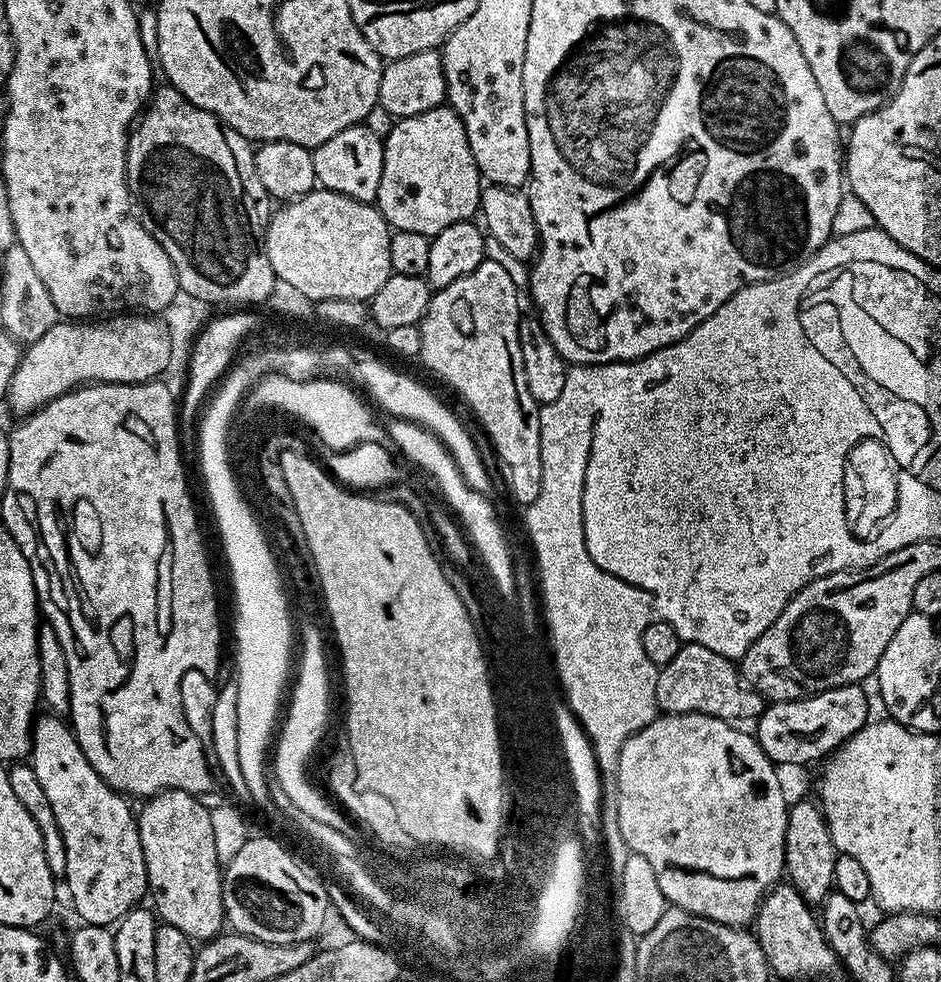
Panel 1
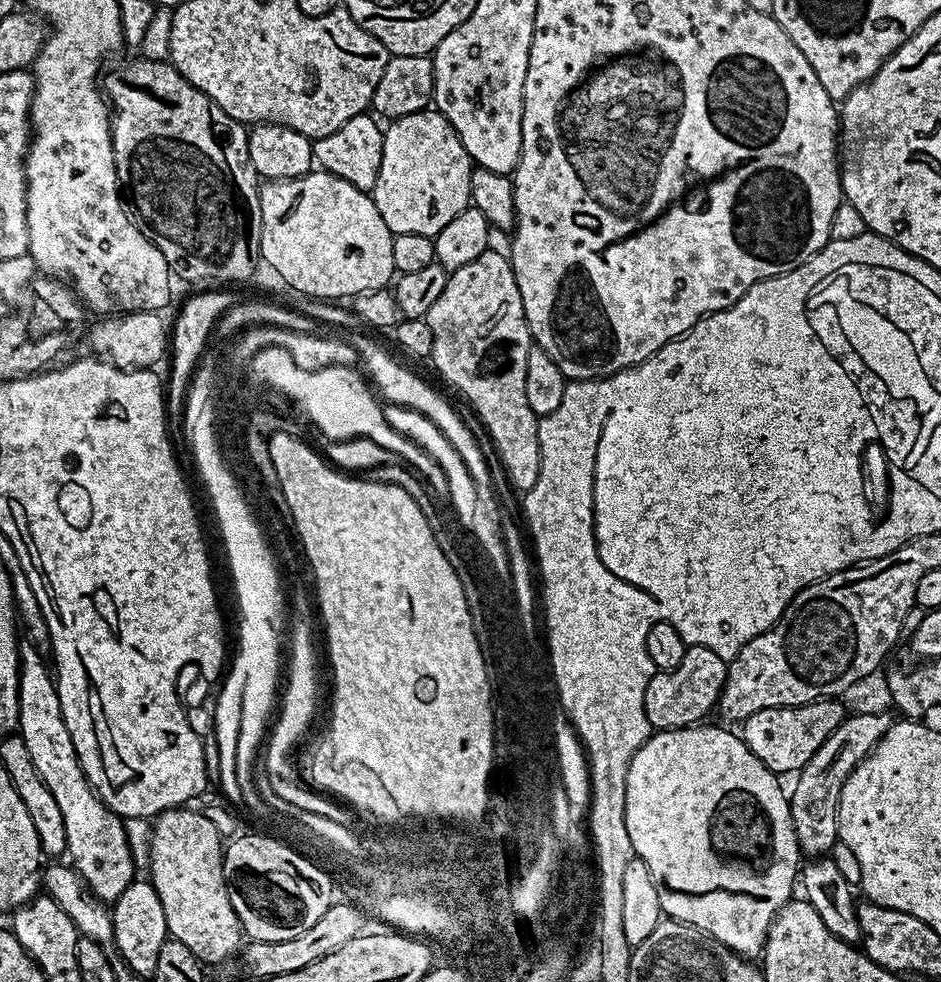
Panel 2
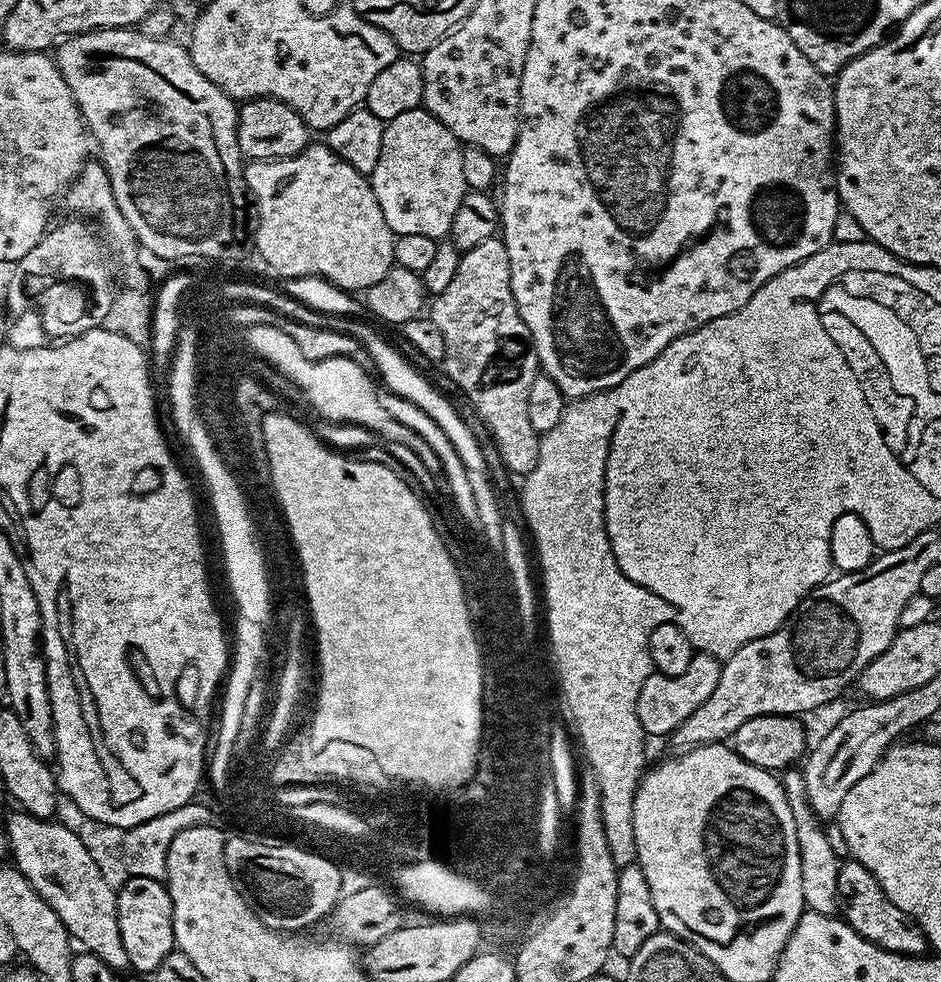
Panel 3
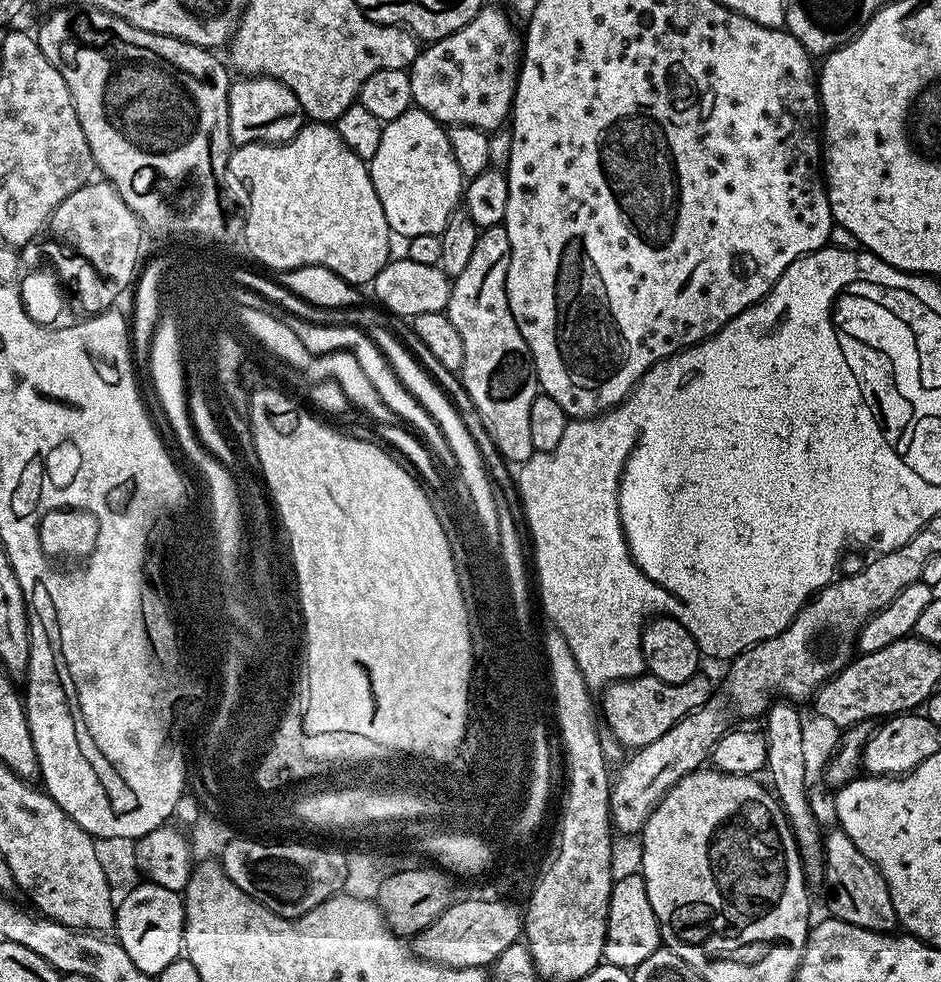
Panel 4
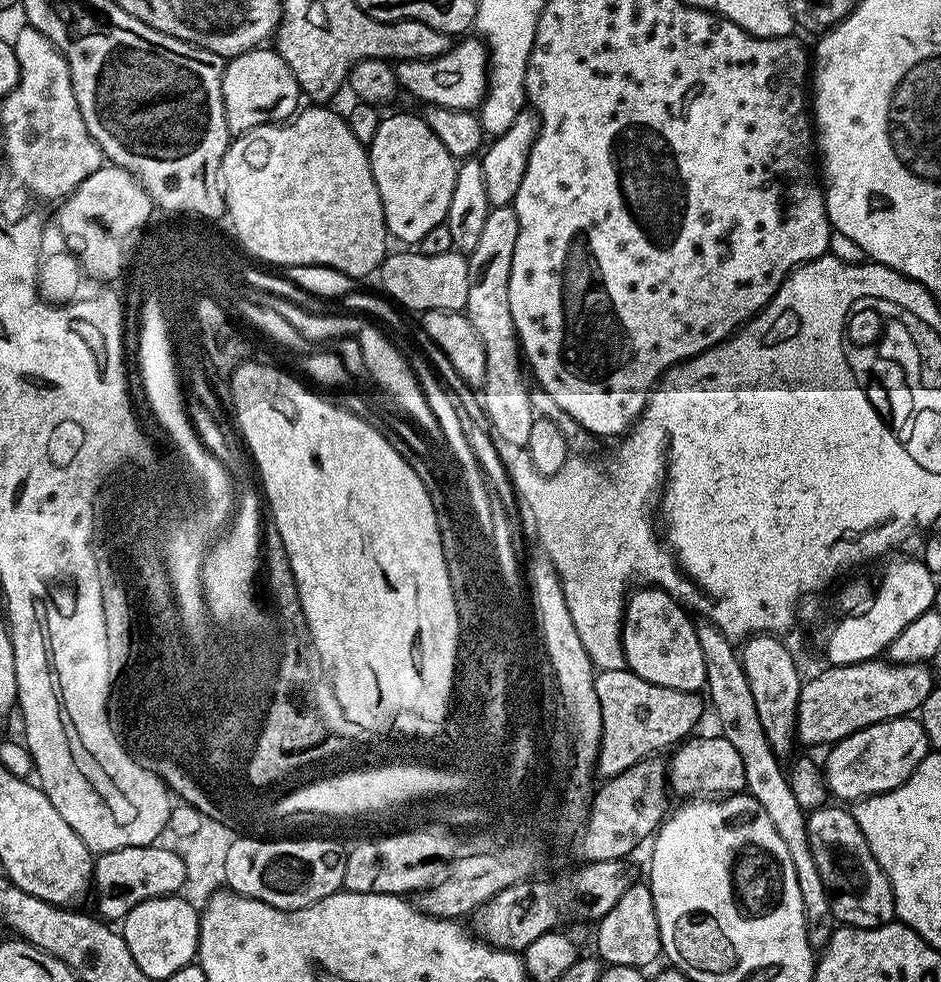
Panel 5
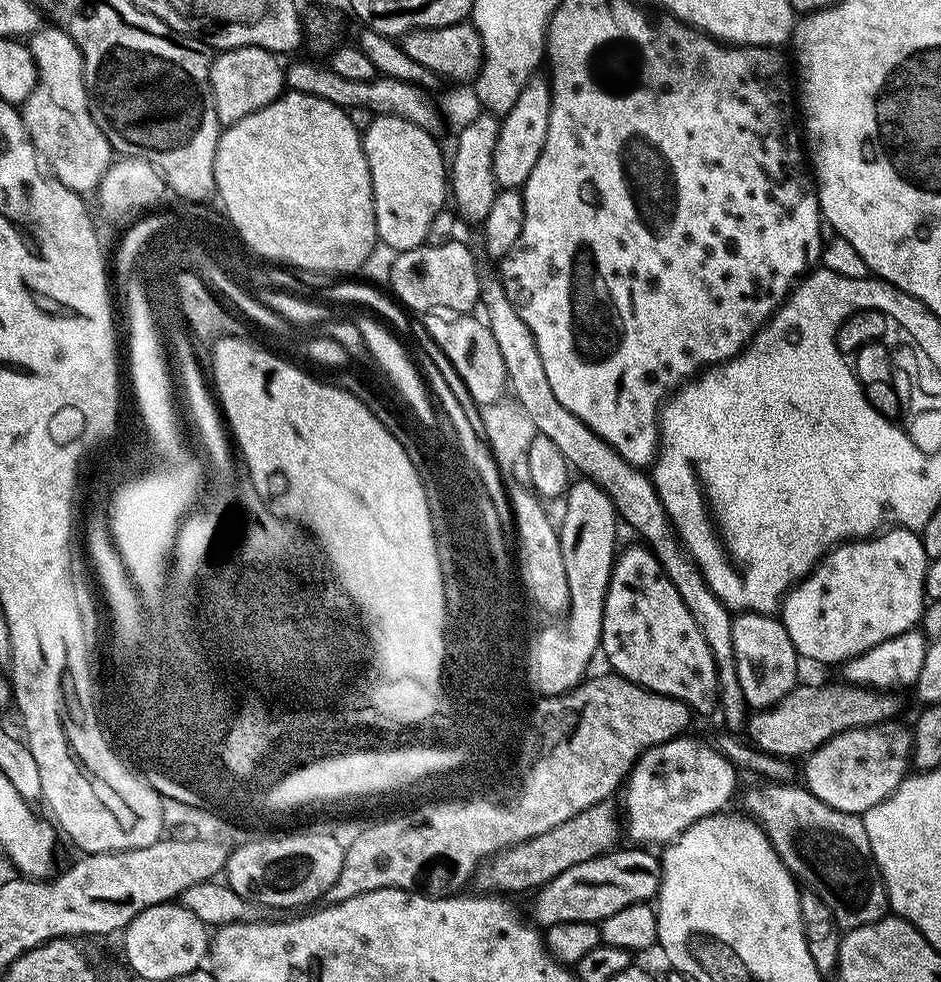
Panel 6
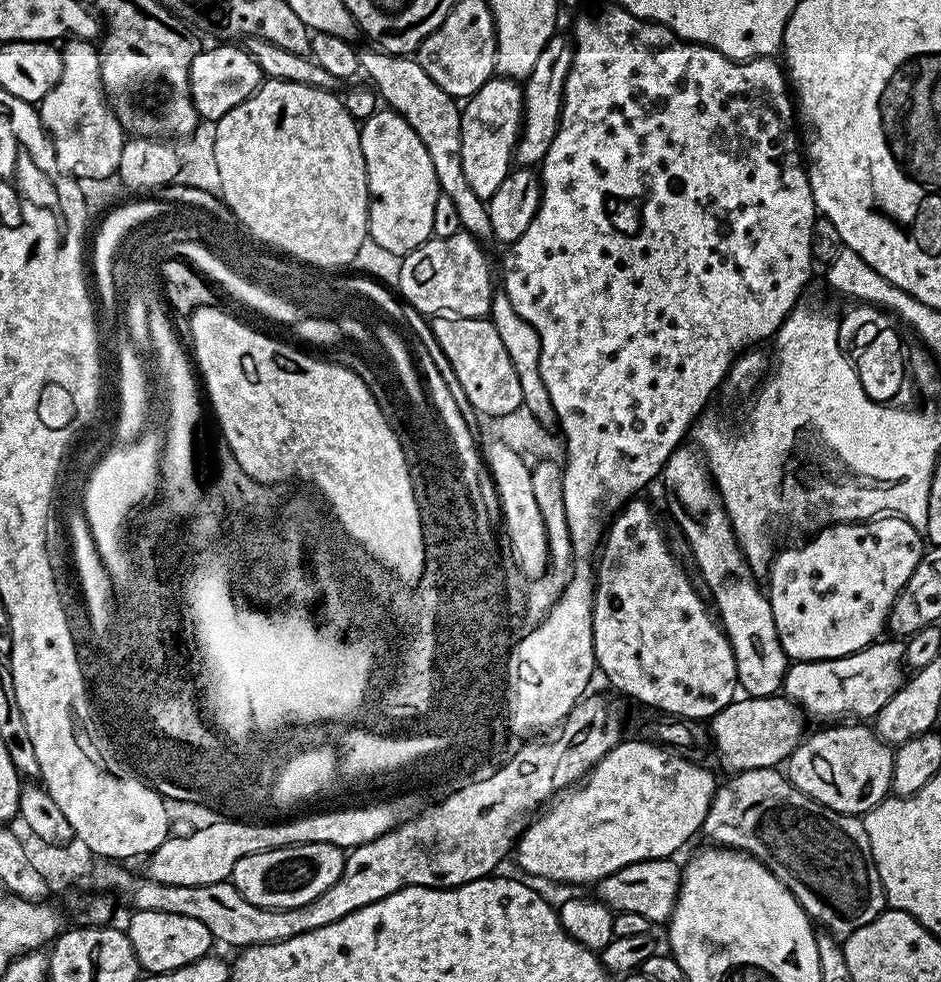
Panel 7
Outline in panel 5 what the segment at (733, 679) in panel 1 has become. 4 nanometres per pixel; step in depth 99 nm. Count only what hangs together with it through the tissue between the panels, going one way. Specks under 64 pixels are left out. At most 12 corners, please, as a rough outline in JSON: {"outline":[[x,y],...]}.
{"outline":[[597,671],[604,778],[699,729],[706,700]]}

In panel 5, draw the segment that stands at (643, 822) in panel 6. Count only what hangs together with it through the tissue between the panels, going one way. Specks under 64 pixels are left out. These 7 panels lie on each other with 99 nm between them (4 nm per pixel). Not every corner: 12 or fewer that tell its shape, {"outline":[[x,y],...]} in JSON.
{"outline":[[719,734],[693,735],[671,753],[680,798],[745,791],[746,770]]}

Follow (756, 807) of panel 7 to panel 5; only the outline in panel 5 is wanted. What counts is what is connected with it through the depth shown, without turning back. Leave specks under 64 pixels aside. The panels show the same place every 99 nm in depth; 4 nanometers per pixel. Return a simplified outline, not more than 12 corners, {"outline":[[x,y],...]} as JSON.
{"outline":[[807,813],[832,915],[891,924],[887,874],[853,813]]}

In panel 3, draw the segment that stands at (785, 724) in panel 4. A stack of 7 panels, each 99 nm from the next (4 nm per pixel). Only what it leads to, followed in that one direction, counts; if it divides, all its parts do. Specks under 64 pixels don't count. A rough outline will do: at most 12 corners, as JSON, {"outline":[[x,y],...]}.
{"outline":[[803,773],[781,784],[794,817],[802,896],[812,912],[835,915],[840,858],[806,798]]}

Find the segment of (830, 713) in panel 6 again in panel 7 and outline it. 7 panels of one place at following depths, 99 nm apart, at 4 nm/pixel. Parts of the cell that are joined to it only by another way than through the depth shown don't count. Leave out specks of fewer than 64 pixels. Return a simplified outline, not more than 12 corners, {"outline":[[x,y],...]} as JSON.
{"outline":[[784,694],[737,698],[710,740],[735,774],[783,765],[805,735]]}

